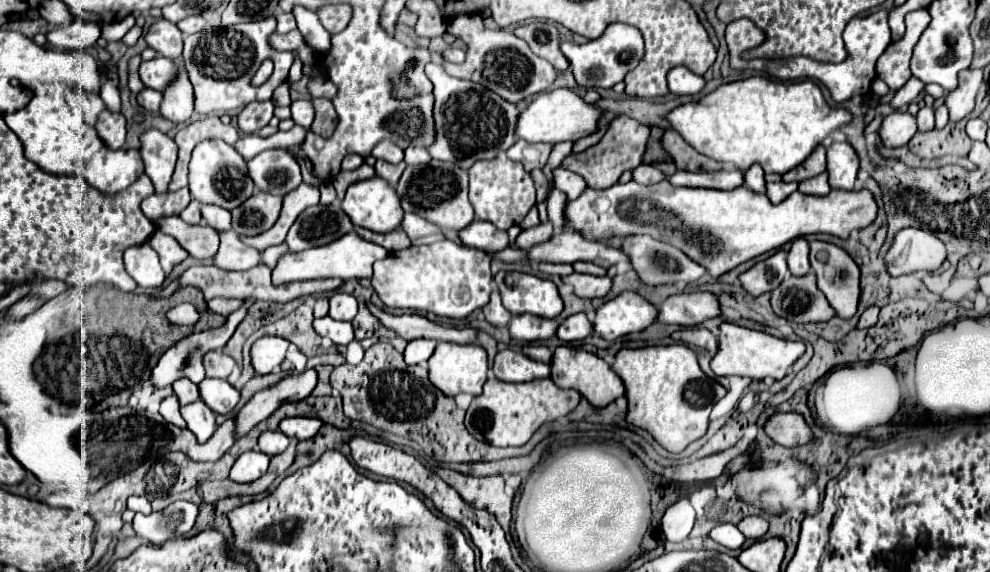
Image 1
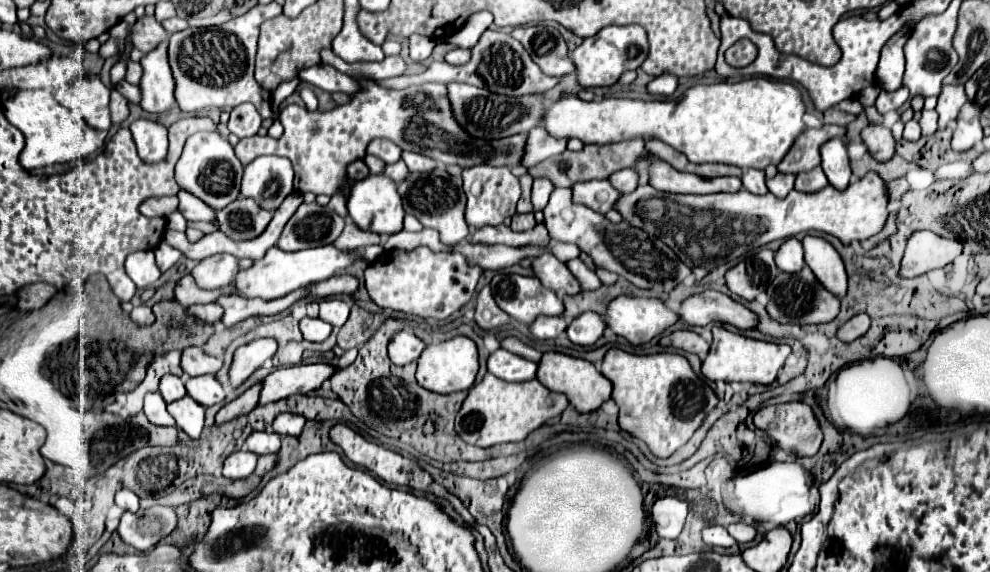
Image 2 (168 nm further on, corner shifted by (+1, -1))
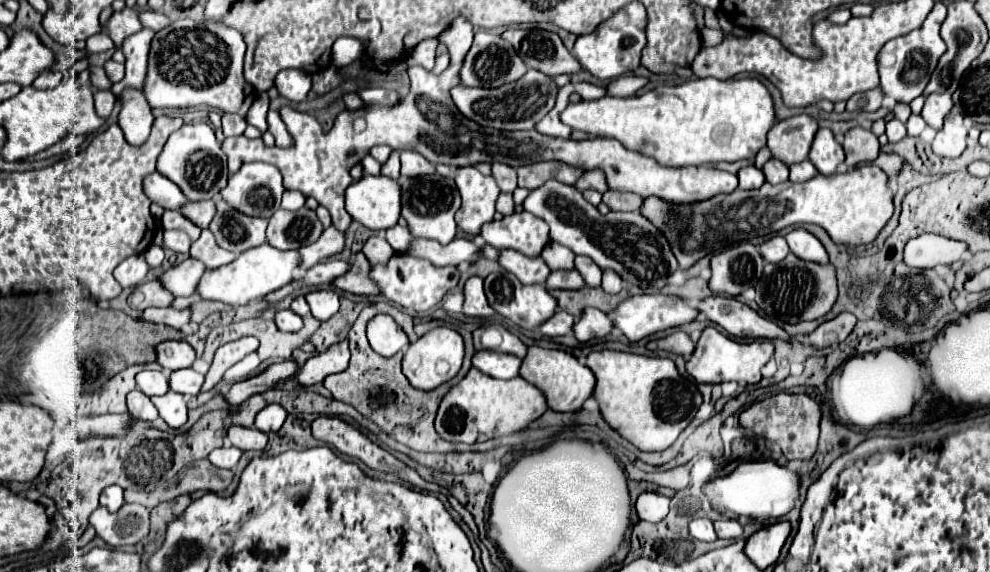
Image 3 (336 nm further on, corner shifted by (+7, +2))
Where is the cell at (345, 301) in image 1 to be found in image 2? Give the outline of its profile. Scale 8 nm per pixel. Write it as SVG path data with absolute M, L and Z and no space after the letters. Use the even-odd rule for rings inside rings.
M325 298L319 302L319 318L333 324L333 328L341 328L349 318L349 302L341 298Z

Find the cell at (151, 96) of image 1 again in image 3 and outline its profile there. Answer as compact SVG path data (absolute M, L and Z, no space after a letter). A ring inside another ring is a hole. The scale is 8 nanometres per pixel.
M89 67L89 69L91 69L91 83L93 83L97 89L109 91L113 83L111 83L111 79L107 77L105 69L103 69L103 67Z

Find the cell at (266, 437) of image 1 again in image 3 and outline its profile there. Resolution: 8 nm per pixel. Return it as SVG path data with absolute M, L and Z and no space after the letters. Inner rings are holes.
M231 427L227 435L231 443L241 451L249 451L249 449L263 451L267 445L267 435L253 427Z

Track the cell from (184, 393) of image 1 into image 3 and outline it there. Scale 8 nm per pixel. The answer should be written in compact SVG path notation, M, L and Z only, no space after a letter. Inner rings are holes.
M141 371L137 375L137 387L147 395L163 395L169 391L169 373L167 371Z

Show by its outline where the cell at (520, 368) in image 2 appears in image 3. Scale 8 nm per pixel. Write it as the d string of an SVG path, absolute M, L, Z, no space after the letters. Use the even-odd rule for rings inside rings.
M477 351L473 357L473 367L495 379L513 379L519 375L521 359L499 351Z

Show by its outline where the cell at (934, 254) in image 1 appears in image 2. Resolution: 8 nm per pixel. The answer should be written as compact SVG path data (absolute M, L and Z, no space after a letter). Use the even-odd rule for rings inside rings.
M915 232L907 242L907 250L901 262L901 276L913 278L935 268L945 268L951 264L963 250L959 240L941 238L933 232Z

